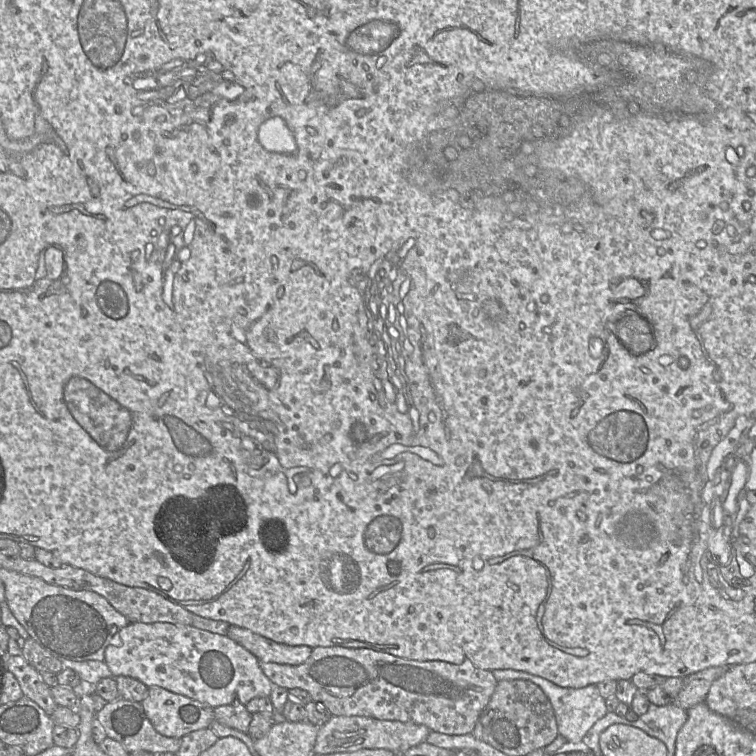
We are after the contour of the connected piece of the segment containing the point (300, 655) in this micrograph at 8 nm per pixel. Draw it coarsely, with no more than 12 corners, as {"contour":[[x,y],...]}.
{"contour":[[230,625],[226,636],[261,662],[297,666],[309,646],[277,643]]}

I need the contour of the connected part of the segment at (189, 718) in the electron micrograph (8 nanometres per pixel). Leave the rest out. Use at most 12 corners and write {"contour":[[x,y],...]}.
{"contour":[[159,686],[141,704],[154,729],[182,738],[208,728],[211,706]]}

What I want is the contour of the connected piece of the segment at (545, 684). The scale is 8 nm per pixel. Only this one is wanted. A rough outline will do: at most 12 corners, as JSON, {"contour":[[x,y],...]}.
{"contour":[[491,670],[498,682],[529,680],[554,709],[558,734],[579,743],[607,714],[596,685],[559,687],[518,670]]}

